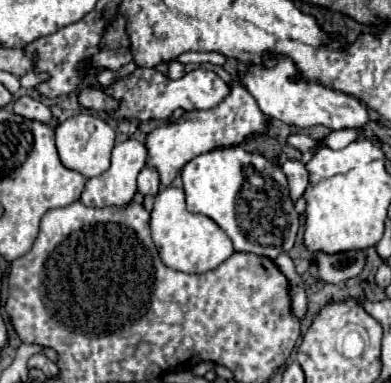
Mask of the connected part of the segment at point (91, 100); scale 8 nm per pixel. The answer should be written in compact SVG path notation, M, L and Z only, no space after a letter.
M84 87L80 89L78 93L80 97L80 103L88 109L94 109L94 111L116 111L120 101L106 95L104 91L98 91L98 89L92 89L92 87Z

